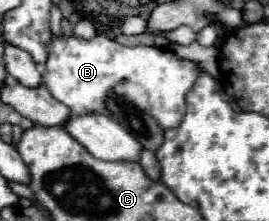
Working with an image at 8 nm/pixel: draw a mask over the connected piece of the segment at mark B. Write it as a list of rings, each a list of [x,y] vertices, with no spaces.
[[[95,35],[91,41],[79,37],[53,37],[43,67],[43,83],[55,99],[71,109],[73,115],[85,115],[91,111],[105,113],[103,103],[113,91],[131,101],[137,109],[153,115],[159,125],[167,129],[181,123],[185,115],[185,93],[193,87],[197,71],[193,61],[179,59],[171,49],[125,47],[107,35]]]

